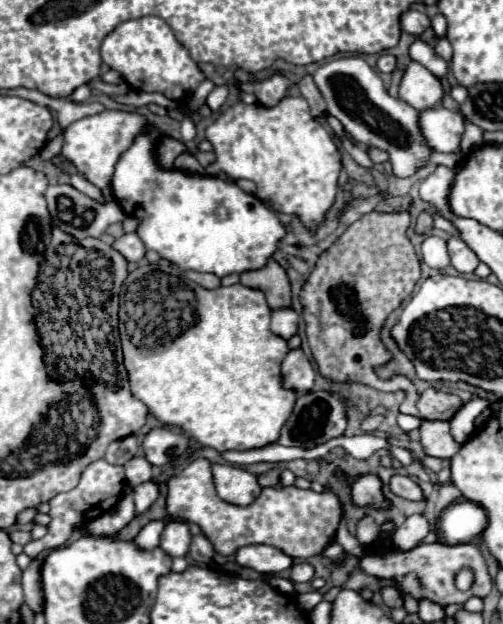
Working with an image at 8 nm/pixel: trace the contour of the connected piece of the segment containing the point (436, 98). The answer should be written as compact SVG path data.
M411 61L403 73L403 79L399 83L399 97L415 107L417 111L431 109L441 103L443 99L443 87L437 77L433 77L423 65L417 61Z

